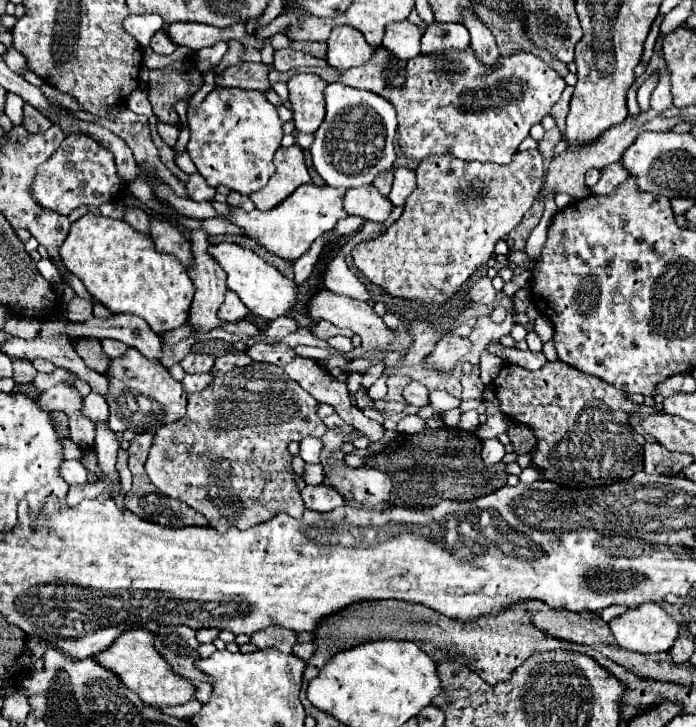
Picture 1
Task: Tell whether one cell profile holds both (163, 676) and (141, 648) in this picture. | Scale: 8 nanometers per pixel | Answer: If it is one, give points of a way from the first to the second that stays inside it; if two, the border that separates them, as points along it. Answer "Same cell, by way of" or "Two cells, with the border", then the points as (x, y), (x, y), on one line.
Same cell, by way of (146, 666)

